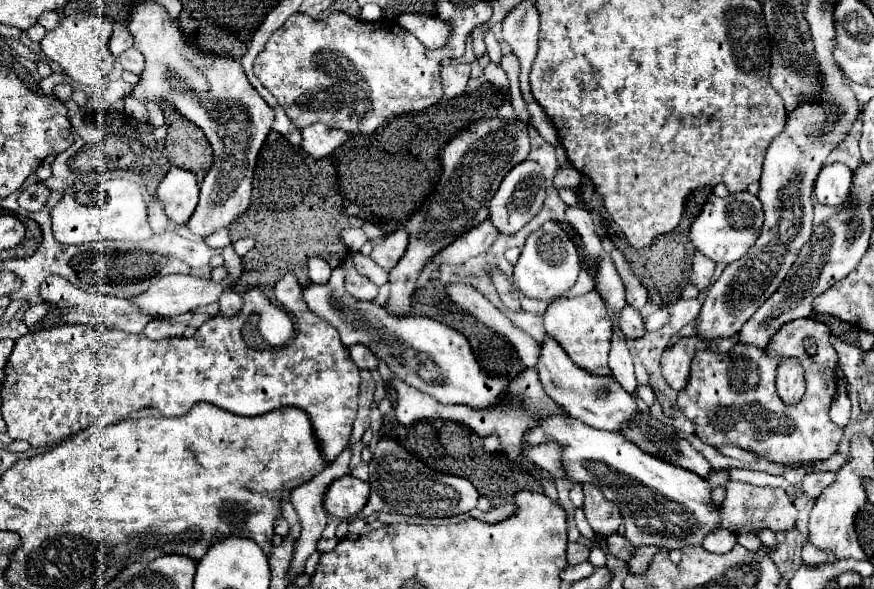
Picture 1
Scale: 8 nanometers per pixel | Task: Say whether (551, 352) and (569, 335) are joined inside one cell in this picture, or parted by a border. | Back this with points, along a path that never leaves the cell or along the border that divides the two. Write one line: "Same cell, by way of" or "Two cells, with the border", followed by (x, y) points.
Two cells, with the border (547, 335), (550, 335), (556, 342), (559, 342), (563, 351), (570, 357), (570, 360), (580, 366), (580, 368), (592, 374), (611, 375)

